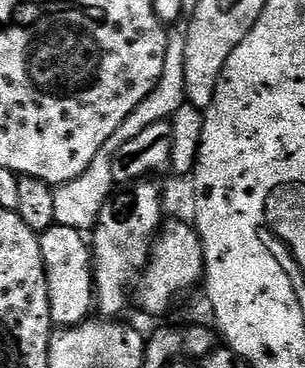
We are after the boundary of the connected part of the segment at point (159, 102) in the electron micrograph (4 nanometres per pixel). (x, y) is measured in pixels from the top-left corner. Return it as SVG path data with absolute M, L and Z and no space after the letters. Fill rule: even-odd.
M181 30L169 32L164 73L160 73L156 89L152 89L152 93L148 93L148 97L144 97L144 101L140 101L140 105L136 105L136 109L132 109L132 113L128 113L124 125L120 125L120 129L116 129L116 133L112 133L112 137L108 137L108 141L104 141L100 153L96 153L96 157L92 157L92 165L88 165L88 169L84 169L84 173L80 173L80 177L53 188L54 222L57 226L76 229L83 233L94 228L100 217L100 209L104 209L107 199L116 191L116 184L112 177L112 157L116 153L116 149L120 149L120 145L124 145L124 141L132 141L132 137L144 133L144 129L148 129L148 125L173 120L176 109L180 109L187 103L186 82L184 81L185 44L186 37Z

